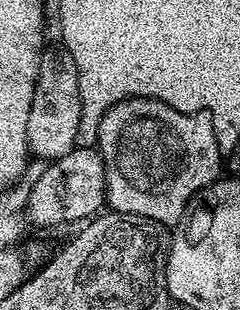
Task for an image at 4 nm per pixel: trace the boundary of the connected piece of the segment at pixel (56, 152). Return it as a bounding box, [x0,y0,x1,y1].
[27,43,81,162]

